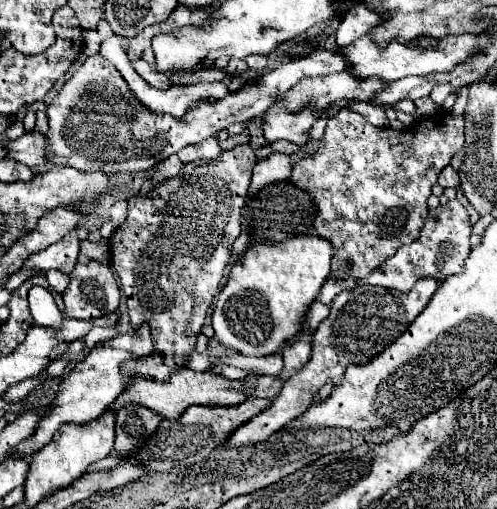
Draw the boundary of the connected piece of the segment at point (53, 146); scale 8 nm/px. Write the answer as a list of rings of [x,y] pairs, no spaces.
[[[315,50],[303,58],[279,64],[265,74],[257,74],[249,84],[245,84],[243,90],[235,94],[229,94],[213,104],[199,104],[183,118],[175,118],[167,114],[153,114],[139,104],[119,70],[101,58],[101,54],[95,54],[77,68],[73,78],[65,82],[57,98],[47,106],[45,114],[49,120],[49,130],[45,134],[45,156],[57,166],[71,166],[83,172],[133,174],[139,170],[149,170],[171,154],[177,154],[187,144],[197,144],[211,138],[235,122],[249,122],[251,118],[261,116],[269,106],[273,106],[279,94],[285,94],[301,78],[343,72],[343,68],[345,60],[341,54]]]

